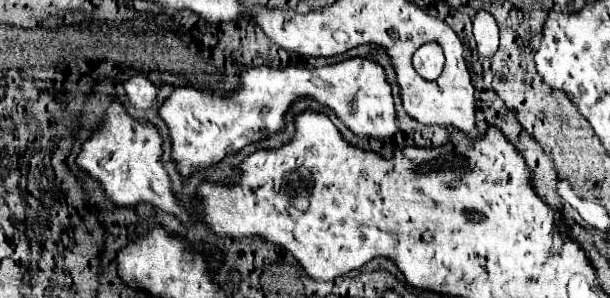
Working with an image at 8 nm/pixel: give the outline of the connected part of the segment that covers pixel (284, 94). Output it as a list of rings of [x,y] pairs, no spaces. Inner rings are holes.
[[[355,57],[317,69],[239,69],[243,87],[231,97],[219,97],[193,87],[179,87],[159,109],[159,117],[165,121],[171,139],[171,161],[185,181],[195,171],[217,165],[227,155],[241,151],[245,145],[263,141],[283,131],[285,113],[301,97],[309,97],[325,107],[331,107],[339,121],[345,123],[347,129],[351,129],[357,137],[387,141],[397,131],[395,105],[385,71],[381,65],[371,63],[369,59]],[[351,103],[355,103],[355,111],[351,109]]]

